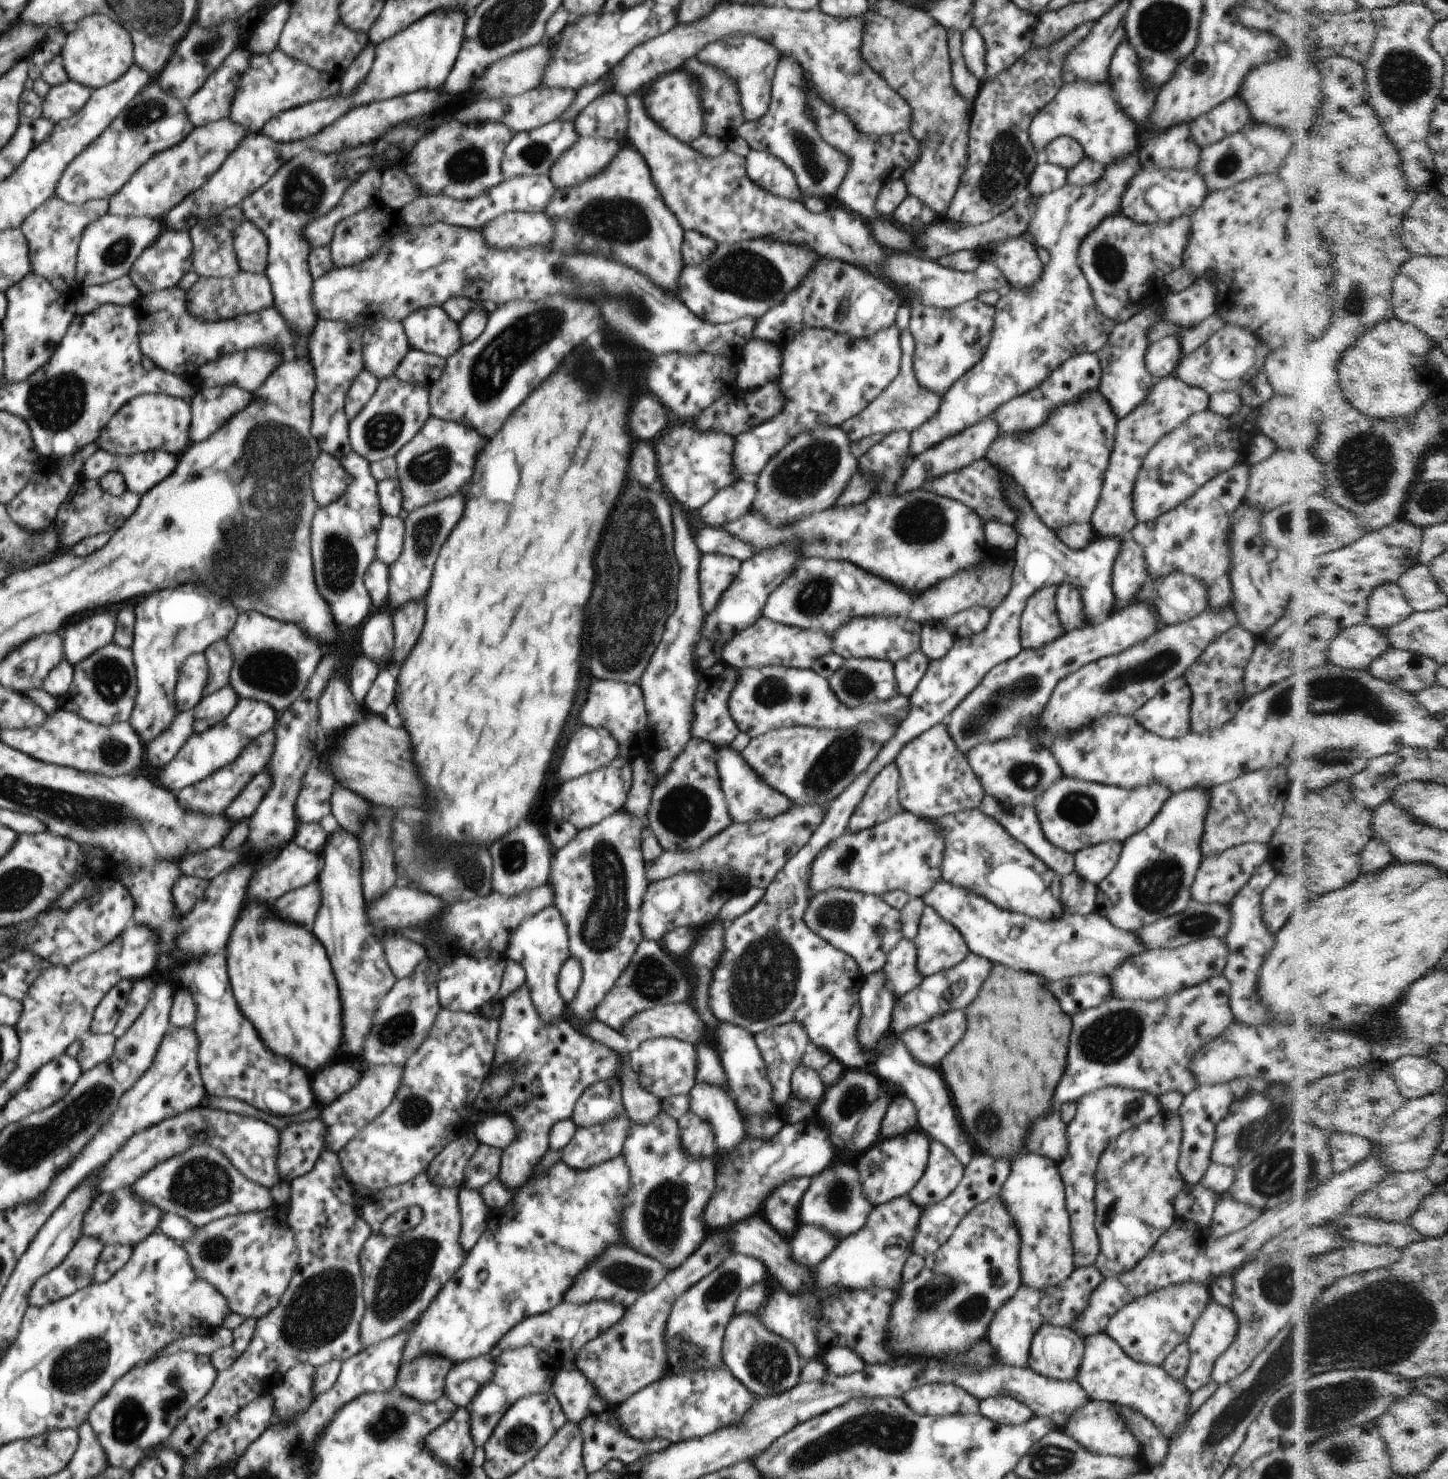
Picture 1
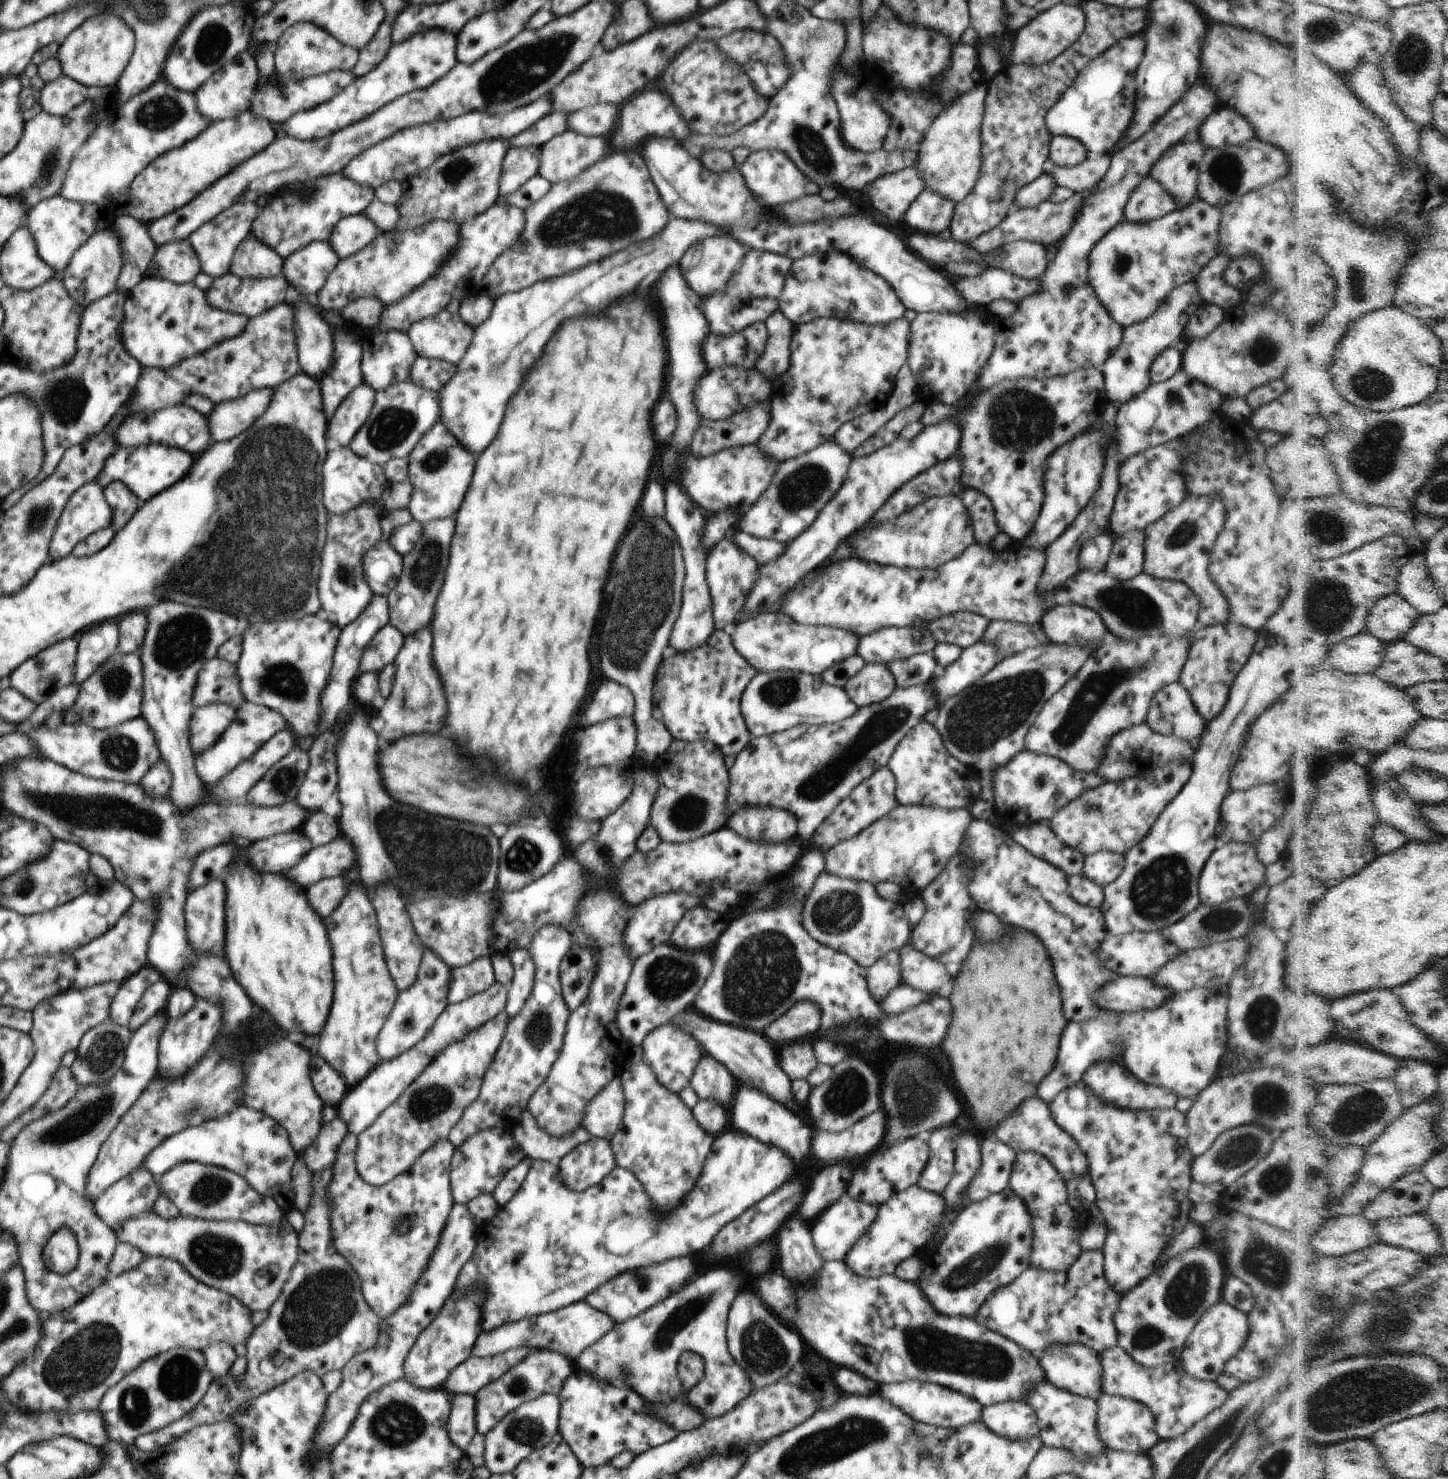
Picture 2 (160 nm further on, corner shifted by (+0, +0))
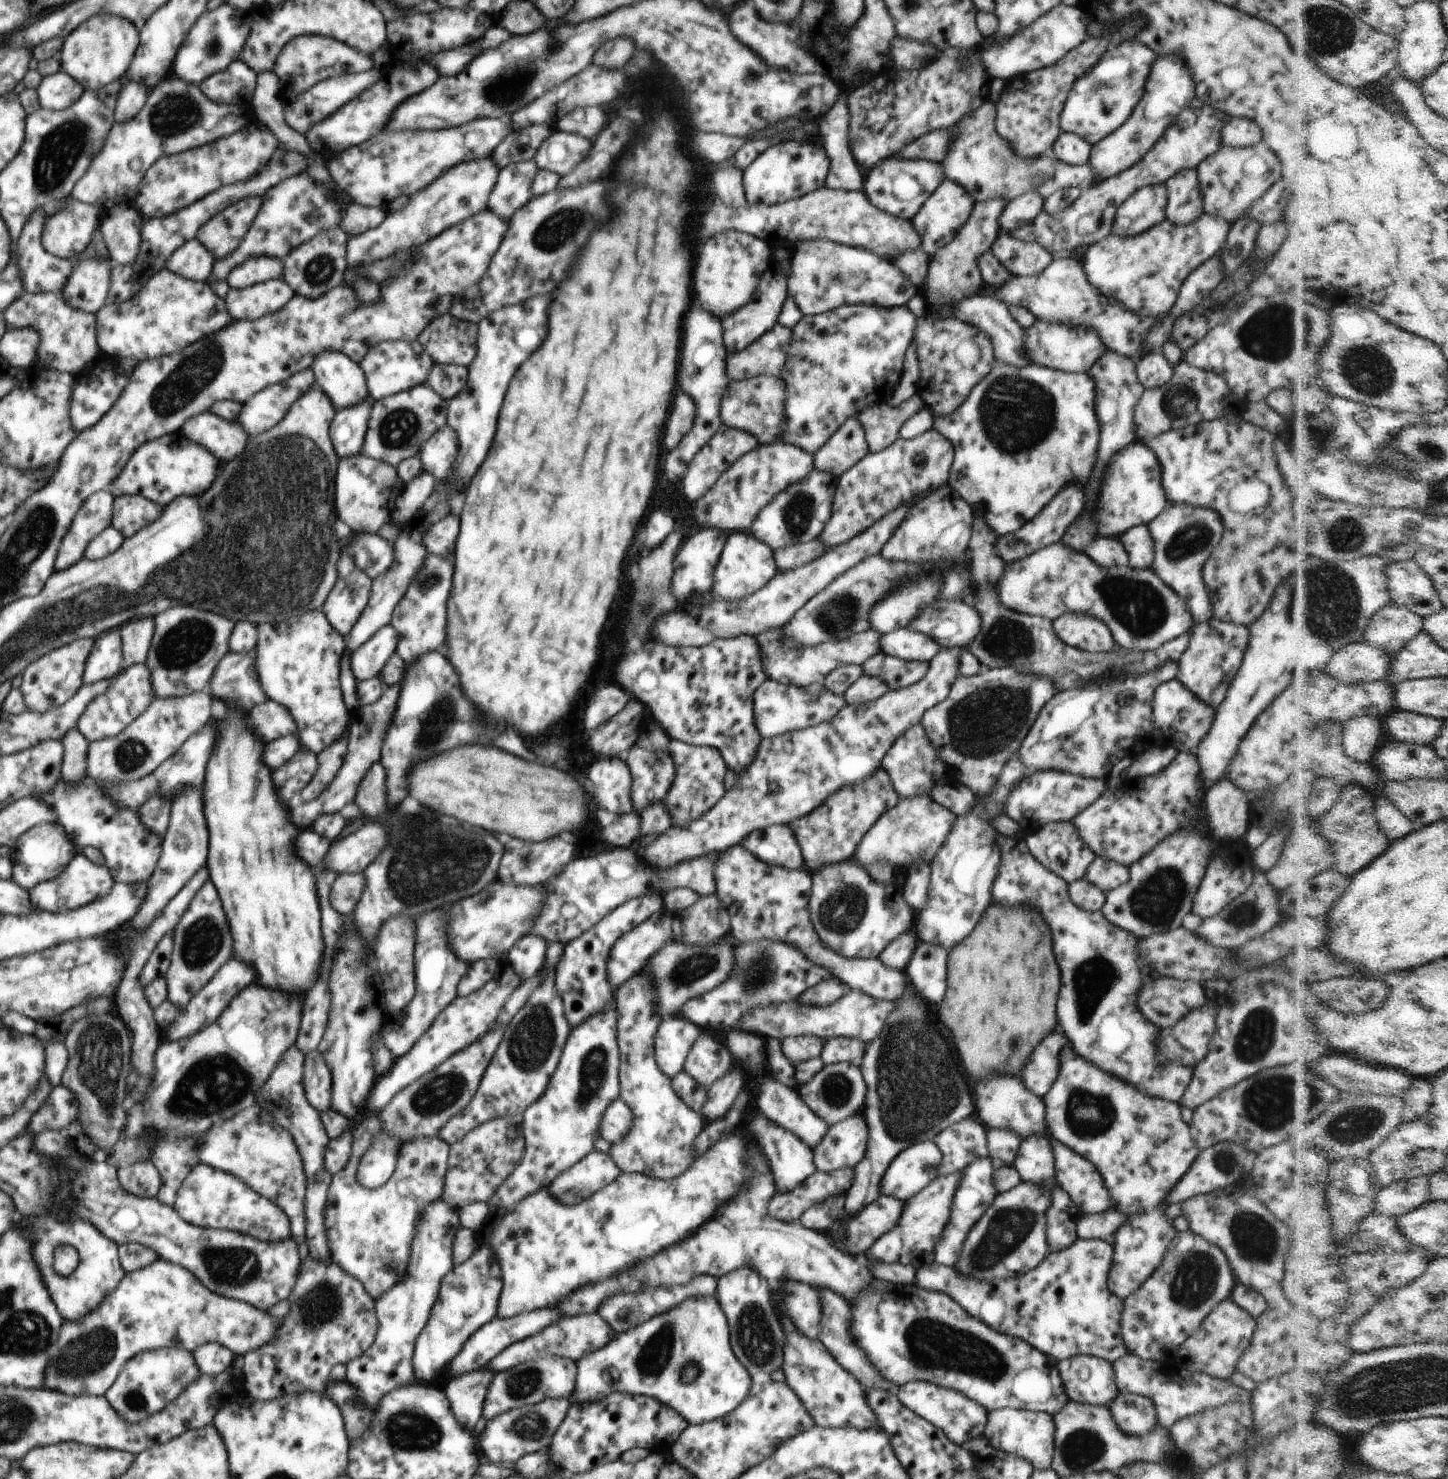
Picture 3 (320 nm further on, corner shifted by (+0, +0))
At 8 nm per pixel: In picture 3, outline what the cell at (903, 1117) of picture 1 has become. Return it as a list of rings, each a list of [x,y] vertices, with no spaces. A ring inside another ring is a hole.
[[[861,1113],[829,1126],[824,1138],[814,1148],[816,1170],[826,1173],[854,1169],[864,1159],[868,1138],[868,1124]]]

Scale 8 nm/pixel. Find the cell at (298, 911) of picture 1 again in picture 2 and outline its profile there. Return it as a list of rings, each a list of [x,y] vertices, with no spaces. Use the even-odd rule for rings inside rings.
[[[342,878],[320,880],[308,888],[308,902],[316,908],[316,912],[322,918],[330,916],[344,896],[346,896],[346,882]]]

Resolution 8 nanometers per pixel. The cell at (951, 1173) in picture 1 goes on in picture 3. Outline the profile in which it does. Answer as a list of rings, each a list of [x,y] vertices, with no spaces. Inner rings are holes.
[[[976,1117],[960,1120],[934,1136],[942,1154],[936,1176],[958,1173],[978,1158],[988,1157],[987,1128]]]

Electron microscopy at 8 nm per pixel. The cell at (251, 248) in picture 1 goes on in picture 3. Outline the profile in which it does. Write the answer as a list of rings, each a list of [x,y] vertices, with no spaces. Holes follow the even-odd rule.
[[[250,256],[228,274],[229,288],[248,288],[271,279],[283,279],[283,260],[268,256]]]

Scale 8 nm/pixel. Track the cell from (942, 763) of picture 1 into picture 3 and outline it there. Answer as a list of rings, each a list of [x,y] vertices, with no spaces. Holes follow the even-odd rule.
[[[921,724],[912,726],[902,734],[892,748],[888,750],[886,756],[881,761],[881,768],[889,775],[894,790],[901,798],[914,798],[914,794],[932,794],[932,786],[936,786],[938,782],[956,786],[960,784],[956,771],[952,771],[940,758],[936,748],[932,746],[934,742],[930,742],[930,736],[926,736],[926,730]]]

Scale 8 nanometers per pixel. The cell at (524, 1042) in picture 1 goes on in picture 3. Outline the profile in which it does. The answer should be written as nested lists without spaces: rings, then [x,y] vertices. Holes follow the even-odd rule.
[[[526,934],[514,944],[506,958],[514,972],[522,978],[520,982],[526,982],[540,972],[546,960],[546,948],[546,940],[536,934]]]

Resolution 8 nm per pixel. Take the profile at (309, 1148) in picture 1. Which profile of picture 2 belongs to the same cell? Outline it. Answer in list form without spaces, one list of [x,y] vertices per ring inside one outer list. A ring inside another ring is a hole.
[[[340,1118],[325,1122],[321,1126],[319,1136],[302,1155],[298,1153],[298,1157],[315,1173],[332,1169],[337,1159],[337,1150],[348,1133],[348,1125]]]

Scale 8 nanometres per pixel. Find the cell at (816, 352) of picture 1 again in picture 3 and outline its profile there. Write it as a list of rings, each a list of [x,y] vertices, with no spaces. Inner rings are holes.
[[[852,304],[852,306],[840,306],[834,310],[816,314],[814,316],[803,316],[803,318],[792,328],[792,342],[786,358],[784,369],[780,372],[780,378],[785,383],[785,400],[784,400],[784,416],[786,422],[782,426],[782,443],[796,446],[806,453],[813,455],[818,452],[836,433],[836,430],[852,417],[857,417],[859,412],[868,408],[886,406],[889,398],[894,394],[895,388],[898,386],[899,379],[902,376],[904,362],[904,352],[908,350],[908,346],[912,344],[914,332],[916,329],[916,316],[912,314],[908,306],[896,306],[896,308],[878,308],[878,306],[860,306],[860,304]]]

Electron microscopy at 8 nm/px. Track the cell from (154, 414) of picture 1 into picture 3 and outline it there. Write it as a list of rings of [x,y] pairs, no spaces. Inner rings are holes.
[[[210,412],[194,416],[181,427],[188,440],[206,446],[218,460],[232,460],[248,446],[248,434],[236,422],[226,422]]]

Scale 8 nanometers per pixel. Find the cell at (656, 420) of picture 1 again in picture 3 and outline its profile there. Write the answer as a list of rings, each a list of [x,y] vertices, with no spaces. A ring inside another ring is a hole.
[[[678,394],[674,398],[674,406],[670,410],[668,422],[666,422],[666,432],[664,432],[664,446],[668,450],[674,450],[674,446],[678,446],[678,442],[684,438],[684,434],[688,434],[694,426],[694,416],[696,416],[696,404],[692,398],[688,398],[686,394]]]

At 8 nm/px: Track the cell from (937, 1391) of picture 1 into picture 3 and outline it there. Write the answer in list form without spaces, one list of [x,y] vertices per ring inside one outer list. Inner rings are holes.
[[[911,1381],[896,1391],[897,1398],[920,1418],[924,1418],[936,1428],[941,1429],[951,1442],[961,1446],[972,1438],[984,1433],[987,1422],[987,1410],[973,1399],[953,1389],[948,1389],[926,1381]]]

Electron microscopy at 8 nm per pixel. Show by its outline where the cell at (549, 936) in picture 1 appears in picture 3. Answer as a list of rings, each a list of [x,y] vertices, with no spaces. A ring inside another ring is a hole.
[[[548,942],[547,945],[542,982],[506,1028],[503,1040],[486,1068],[470,1104],[460,1114],[450,1118],[438,1132],[438,1137],[448,1145],[462,1140],[470,1130],[486,1122],[514,1117],[516,1114],[523,1115],[526,1108],[542,1096],[550,1082],[550,1076],[556,1070],[571,1027],[566,1020],[562,998],[556,990],[555,982],[556,967],[564,954],[565,945],[562,942]]]

